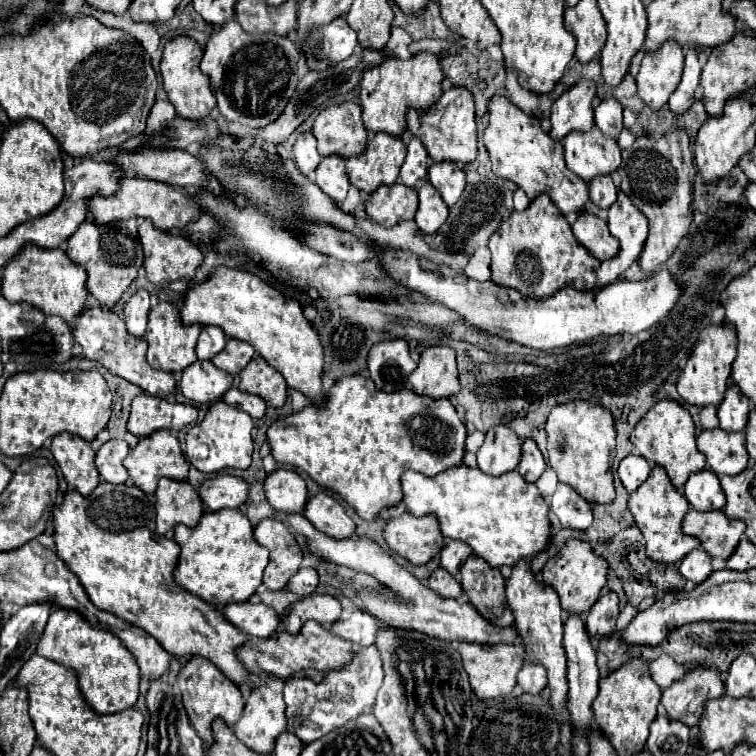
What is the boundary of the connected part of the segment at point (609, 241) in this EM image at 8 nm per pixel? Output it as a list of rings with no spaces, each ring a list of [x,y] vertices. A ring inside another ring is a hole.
[[[588,210],[578,214],[572,230],[578,242],[582,242],[584,248],[598,260],[606,260],[614,252],[618,252],[618,240],[614,240],[614,236],[610,234],[608,224]]]

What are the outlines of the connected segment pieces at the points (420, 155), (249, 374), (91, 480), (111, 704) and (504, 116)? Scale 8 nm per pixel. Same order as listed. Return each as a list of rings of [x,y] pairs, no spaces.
[[[412,136],[410,144],[408,144],[408,154],[406,154],[406,160],[400,168],[400,180],[406,184],[406,186],[414,186],[420,178],[426,178],[426,172],[428,172],[428,154],[426,154],[426,148],[422,146],[422,142],[418,138]]]
[[[254,356],[254,360],[240,372],[240,390],[262,396],[270,406],[284,406],[288,398],[288,386],[284,376],[274,370],[262,356]]]
[[[62,432],[52,438],[50,452],[58,462],[66,482],[82,496],[88,496],[100,484],[100,474],[94,464],[96,452],[90,442],[82,440],[80,436]]]
[[[54,608],[50,612],[48,624],[40,636],[36,654],[54,660],[66,668],[72,668],[78,676],[80,692],[86,704],[96,714],[114,714],[132,708],[138,700],[140,670],[134,656],[126,646],[102,628],[94,628],[82,620],[82,614],[66,608]]]
[[[494,96],[488,102],[488,126],[484,130],[484,144],[490,154],[492,172],[518,184],[528,194],[528,198],[548,194],[564,214],[584,210],[588,200],[586,184],[580,176],[568,172],[562,144],[552,140],[550,134],[542,130],[538,118],[522,112],[506,96]]]

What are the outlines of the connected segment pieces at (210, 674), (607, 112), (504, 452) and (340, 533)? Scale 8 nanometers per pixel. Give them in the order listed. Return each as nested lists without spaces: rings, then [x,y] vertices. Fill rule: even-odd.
[[[192,656],[190,660],[186,660],[186,664],[180,668],[178,678],[176,678],[178,690],[182,690],[182,702],[184,708],[188,712],[188,718],[194,726],[194,730],[198,732],[198,736],[202,736],[204,744],[210,746],[212,744],[212,720],[214,718],[222,718],[228,726],[234,726],[244,710],[244,696],[240,692],[240,688],[228,680],[210,660],[204,660],[202,656]]]
[[[610,98],[610,100],[602,100],[596,108],[594,108],[594,122],[596,126],[602,130],[602,134],[610,136],[612,140],[618,140],[620,132],[622,132],[622,106],[618,100]]]
[[[494,426],[478,450],[478,468],[488,476],[516,470],[520,462],[518,436],[508,426]]]
[[[320,492],[308,500],[304,516],[326,536],[336,540],[356,538],[356,524],[332,496],[326,496],[326,492]]]

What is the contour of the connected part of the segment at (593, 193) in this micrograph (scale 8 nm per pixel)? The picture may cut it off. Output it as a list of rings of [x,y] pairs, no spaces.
[[[596,176],[588,184],[588,192],[590,192],[590,200],[598,208],[604,208],[604,210],[608,210],[614,204],[616,194],[618,194],[618,190],[612,182],[612,176]]]

